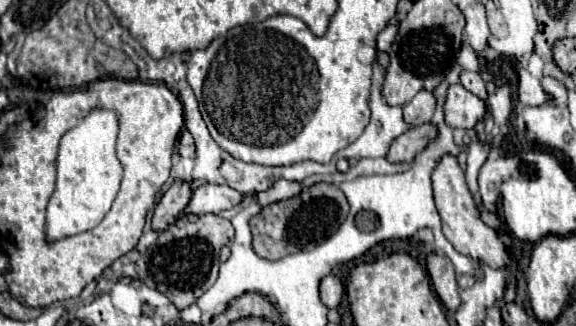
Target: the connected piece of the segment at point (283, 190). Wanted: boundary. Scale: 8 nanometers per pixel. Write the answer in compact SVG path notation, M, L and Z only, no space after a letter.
M276 180L268 190L264 192L254 192L252 196L258 200L260 206L268 206L272 202L280 202L280 200L288 200L300 192L304 192L304 184L302 182L296 182L296 180Z

